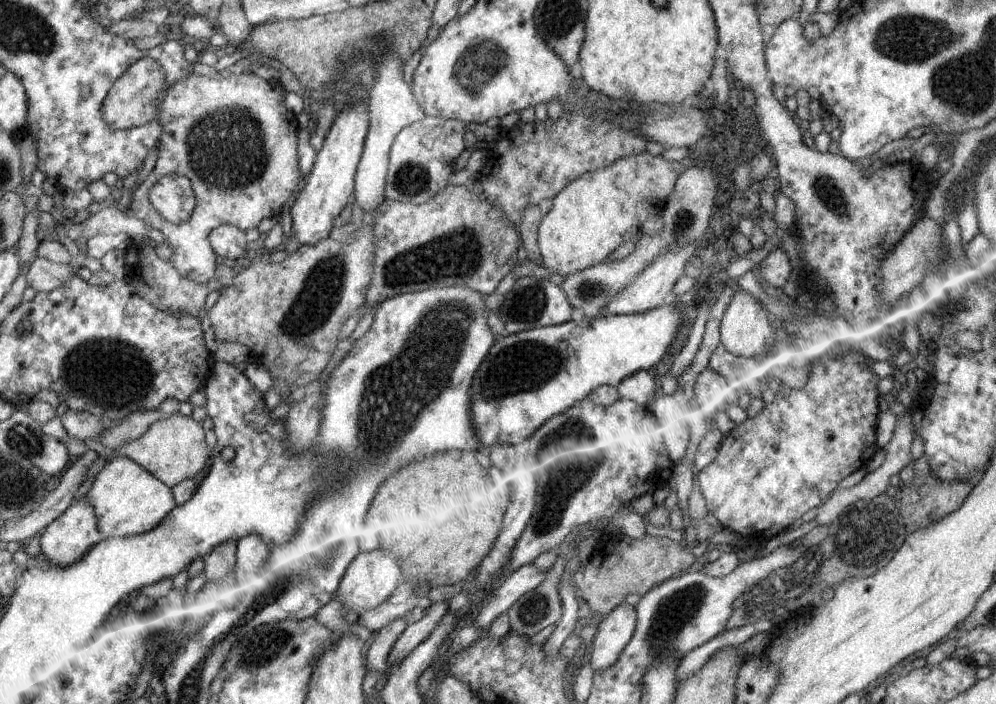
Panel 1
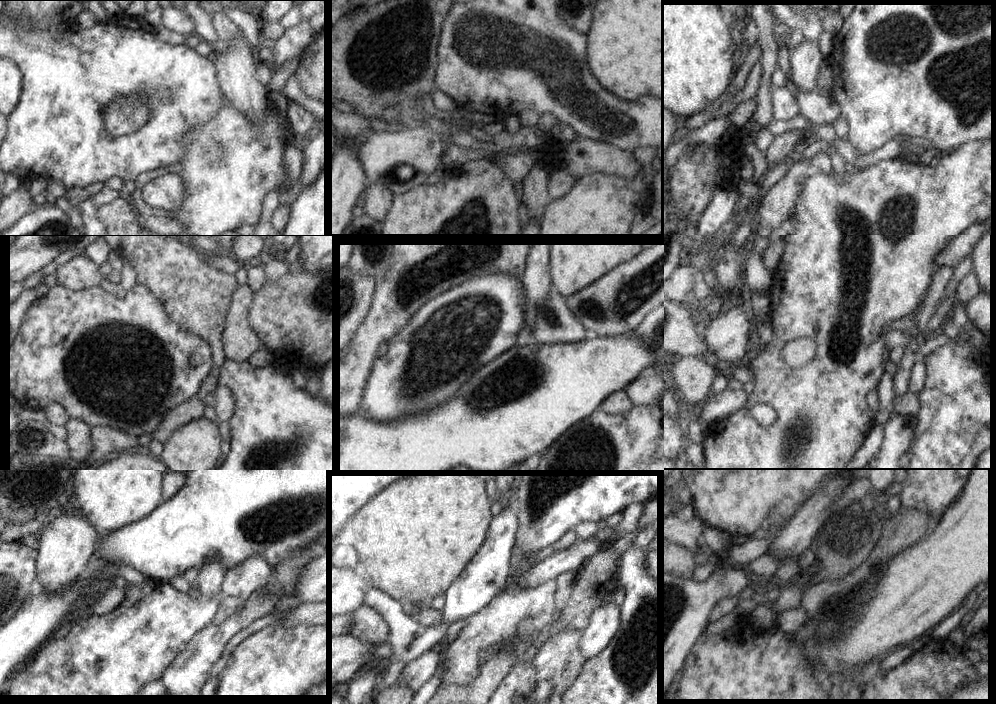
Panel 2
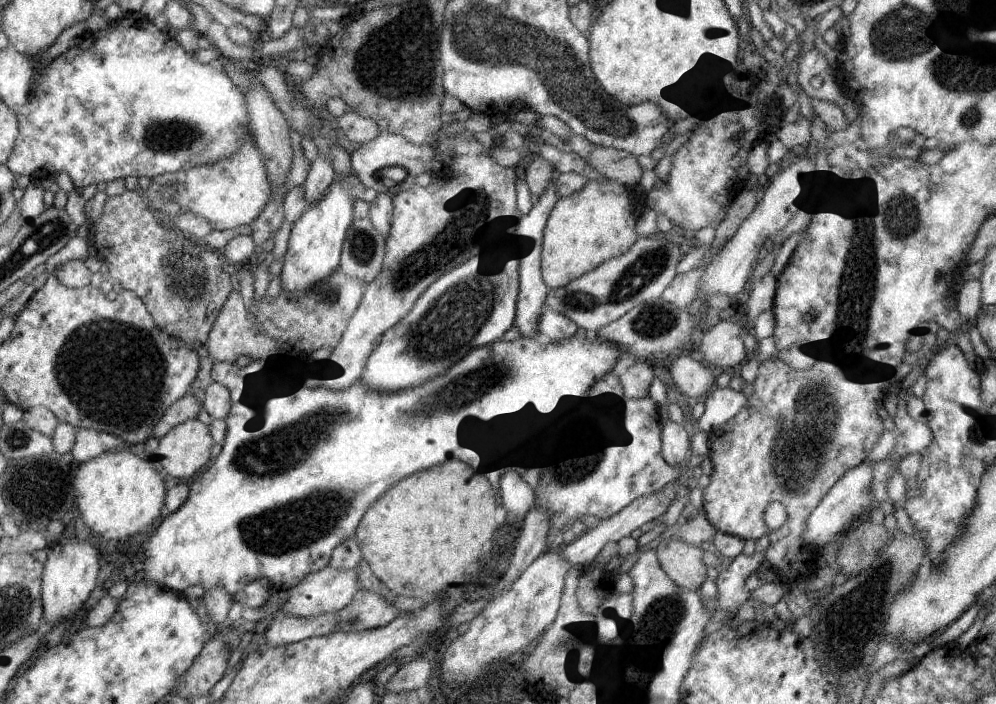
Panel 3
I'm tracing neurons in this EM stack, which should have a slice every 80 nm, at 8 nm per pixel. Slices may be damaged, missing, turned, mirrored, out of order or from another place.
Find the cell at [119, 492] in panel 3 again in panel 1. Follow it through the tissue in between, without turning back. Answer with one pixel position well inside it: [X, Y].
[130, 501]

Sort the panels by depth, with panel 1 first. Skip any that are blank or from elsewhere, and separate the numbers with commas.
1, 2, 3

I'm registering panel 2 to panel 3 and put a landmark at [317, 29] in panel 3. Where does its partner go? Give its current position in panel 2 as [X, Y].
[309, 30]

